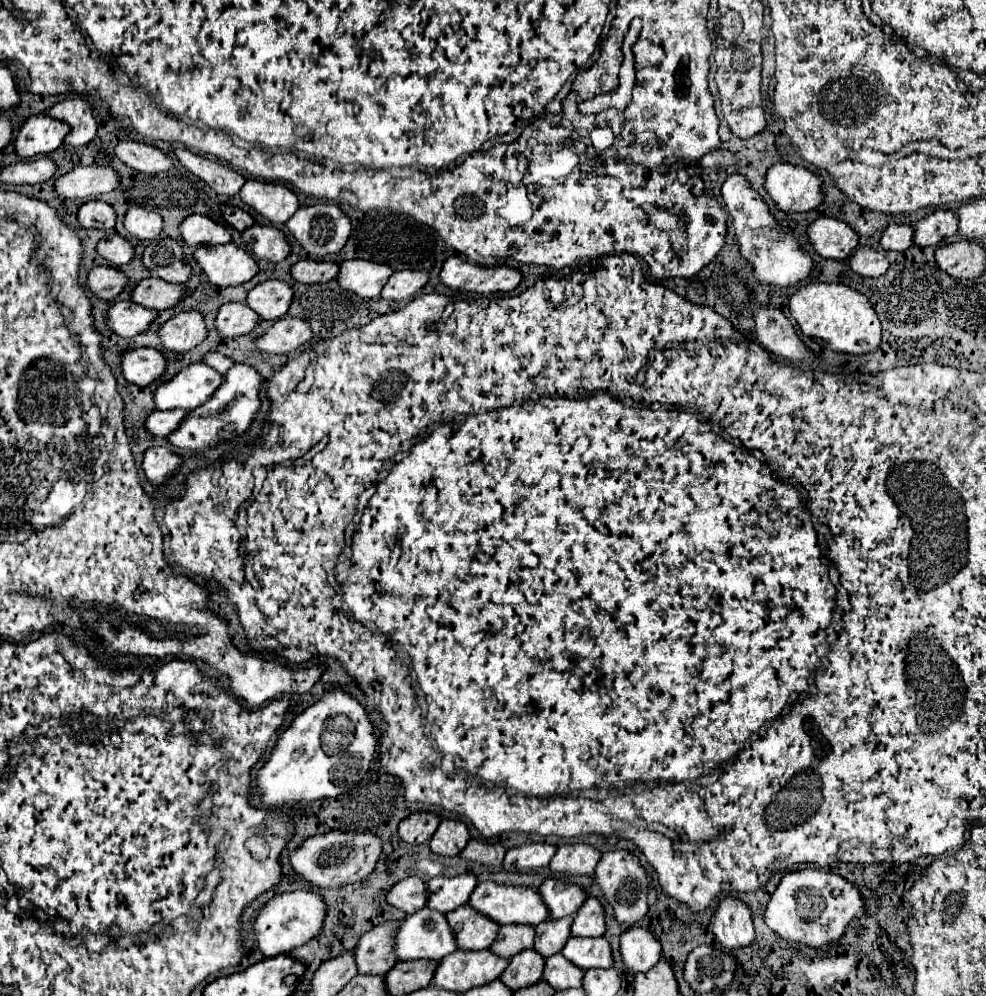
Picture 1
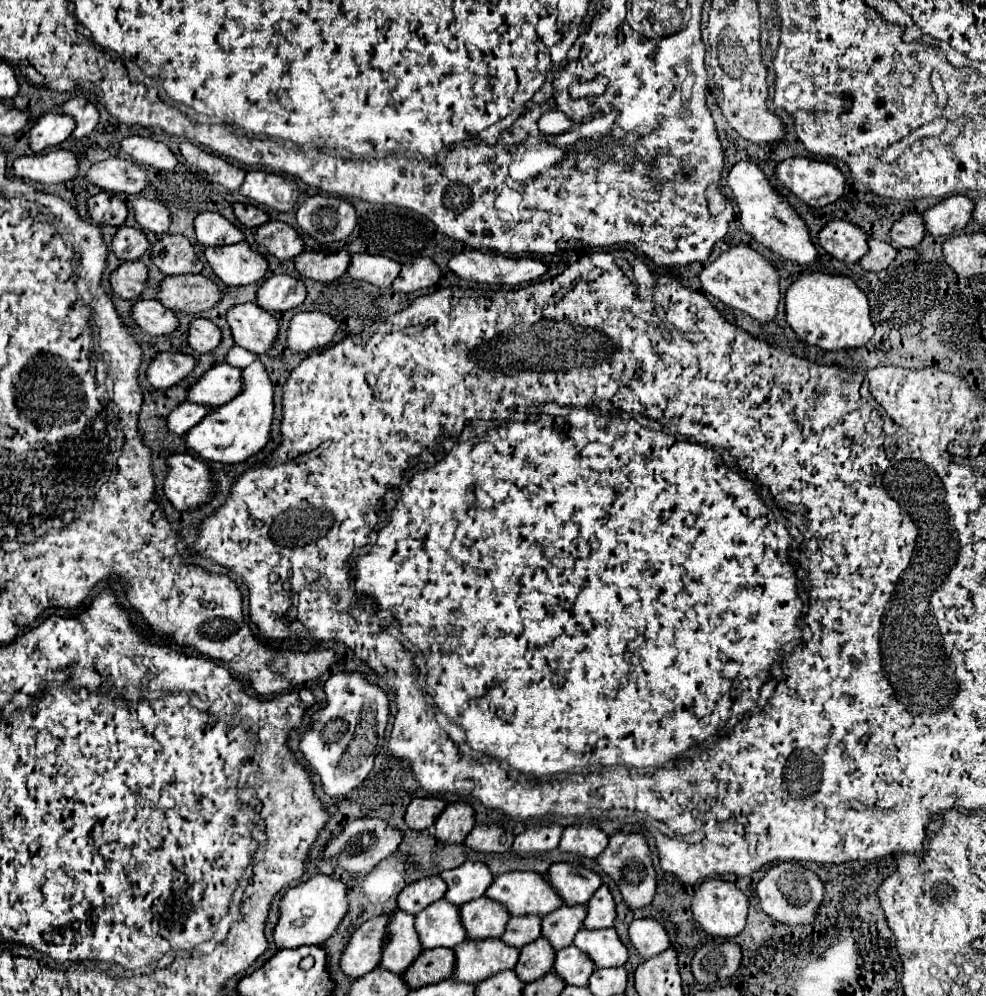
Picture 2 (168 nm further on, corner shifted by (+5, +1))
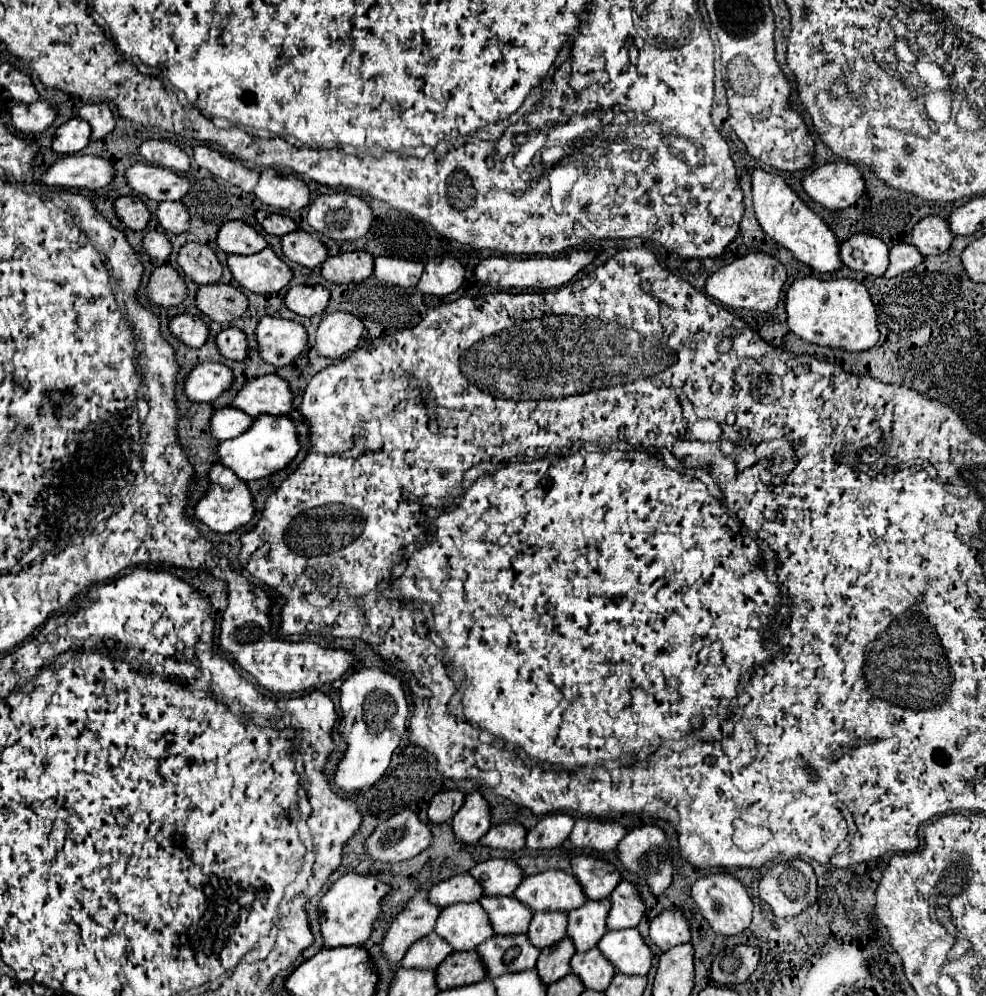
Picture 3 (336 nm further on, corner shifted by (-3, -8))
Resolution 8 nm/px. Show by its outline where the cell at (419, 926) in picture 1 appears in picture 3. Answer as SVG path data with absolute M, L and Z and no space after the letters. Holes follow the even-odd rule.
M478 901L444 907L434 931L448 941L454 951L472 951L476 945L492 937L488 915L484 915L484 909Z

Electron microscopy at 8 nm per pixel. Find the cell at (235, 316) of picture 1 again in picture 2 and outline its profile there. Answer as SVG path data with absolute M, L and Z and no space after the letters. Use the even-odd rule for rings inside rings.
M254 302L238 304L228 312L228 324L234 334L234 342L258 356L274 348L278 336L278 320L262 310Z

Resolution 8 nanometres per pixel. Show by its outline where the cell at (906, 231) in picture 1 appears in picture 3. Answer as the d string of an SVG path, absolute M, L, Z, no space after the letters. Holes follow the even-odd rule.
M936 215L924 217L912 229L912 245L920 253L924 253L924 257L944 253L944 249L950 247L952 239L954 237L952 237L952 233L948 229L946 219L936 217Z

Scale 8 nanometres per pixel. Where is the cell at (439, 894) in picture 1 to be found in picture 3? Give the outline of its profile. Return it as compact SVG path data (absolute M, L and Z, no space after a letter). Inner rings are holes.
M490 859L470 869L470 875L482 885L486 897L512 895L522 881L522 869L514 861Z

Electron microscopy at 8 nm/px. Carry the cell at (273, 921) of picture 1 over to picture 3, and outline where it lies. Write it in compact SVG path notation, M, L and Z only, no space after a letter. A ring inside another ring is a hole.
M348 873L340 877L320 899L318 911L320 911L320 933L322 933L322 945L324 949L334 947L350 947L350 945L362 945L372 931L372 923L378 915L378 903L380 899L390 891L388 885L376 881L370 875L356 875Z

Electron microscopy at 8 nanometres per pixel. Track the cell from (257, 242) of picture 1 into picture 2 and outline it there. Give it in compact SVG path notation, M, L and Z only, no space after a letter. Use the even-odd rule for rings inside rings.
M276 220L262 224L256 230L256 240L278 260L294 260L304 250L304 242L298 232L292 226Z

